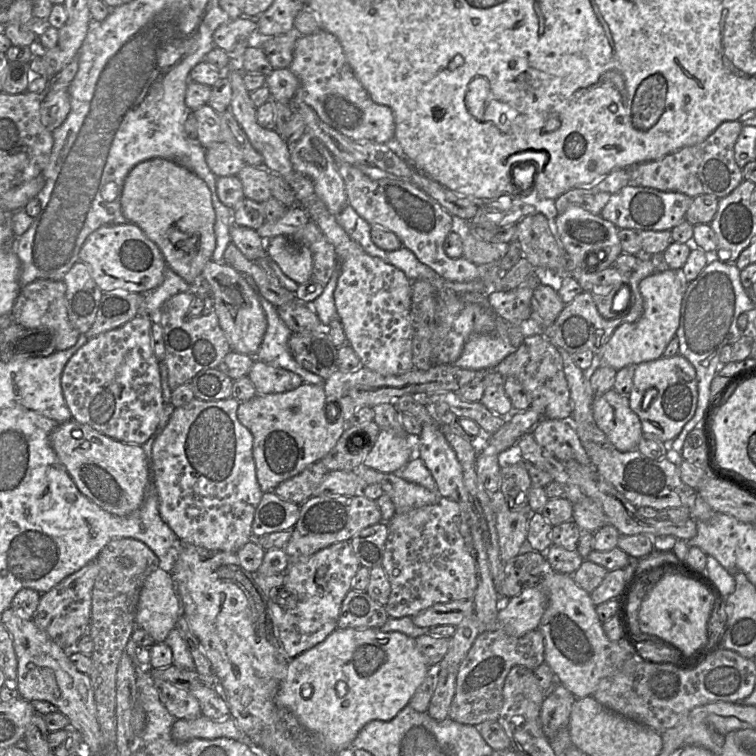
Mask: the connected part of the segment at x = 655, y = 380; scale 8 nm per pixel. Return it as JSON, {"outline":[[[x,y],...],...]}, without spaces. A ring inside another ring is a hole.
{"outline":[[[680,354],[661,357],[635,366],[629,406],[641,421],[643,433],[657,436],[663,442],[672,442],[685,424],[693,417],[697,407],[698,389],[693,365]],[[653,394],[647,408],[642,407],[645,398]]]}

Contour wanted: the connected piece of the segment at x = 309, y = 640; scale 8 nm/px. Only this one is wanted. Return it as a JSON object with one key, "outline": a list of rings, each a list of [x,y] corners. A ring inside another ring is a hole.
{"outline":[[[349,541],[333,543],[307,558],[291,559],[284,572],[284,583],[280,586],[289,589],[291,596],[283,591],[278,594],[274,588],[268,601],[275,639],[288,657],[295,658],[318,645],[337,629],[342,601],[351,590],[352,580],[360,566]]]}

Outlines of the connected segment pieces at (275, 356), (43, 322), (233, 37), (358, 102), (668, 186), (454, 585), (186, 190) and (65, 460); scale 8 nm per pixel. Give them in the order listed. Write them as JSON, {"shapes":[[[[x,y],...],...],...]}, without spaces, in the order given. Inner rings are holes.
{"shapes":[[[[259,296],[259,300],[267,319],[267,329],[254,360],[291,371],[304,383],[323,384],[320,376],[302,368],[291,355],[288,340],[293,332],[279,317],[277,307],[263,297]]],[[[37,280],[21,288],[10,314],[13,321],[25,329],[50,329],[55,339],[55,351],[73,347],[80,335],[69,321],[65,292],[66,286],[63,281]]],[[[242,15],[219,26],[213,34],[213,40],[215,47],[225,52],[245,51],[249,47],[248,39],[257,33],[255,19]]],[[[320,29],[312,35],[299,36],[289,69],[300,81],[294,100],[302,100],[310,106],[324,123],[356,141],[380,144],[395,141],[393,111],[372,100],[355,76],[335,35]]],[[[725,121],[704,141],[668,154],[659,160],[640,163],[630,168],[632,186],[650,187],[665,192],[680,192],[694,198],[714,195],[718,199],[730,194],[744,180],[737,165],[734,146],[743,124],[741,121]]],[[[441,497],[436,504],[395,513],[388,522],[381,565],[391,585],[385,605],[391,618],[413,617],[438,603],[473,600],[478,584],[476,559],[459,504]]],[[[153,158],[134,166],[125,178],[121,211],[160,249],[165,263],[188,284],[196,285],[216,246],[215,211],[206,183],[172,160]]],[[[73,419],[51,432],[50,443],[78,490],[101,509],[116,516],[126,516],[144,501],[148,468],[141,445],[115,440]]]]}

